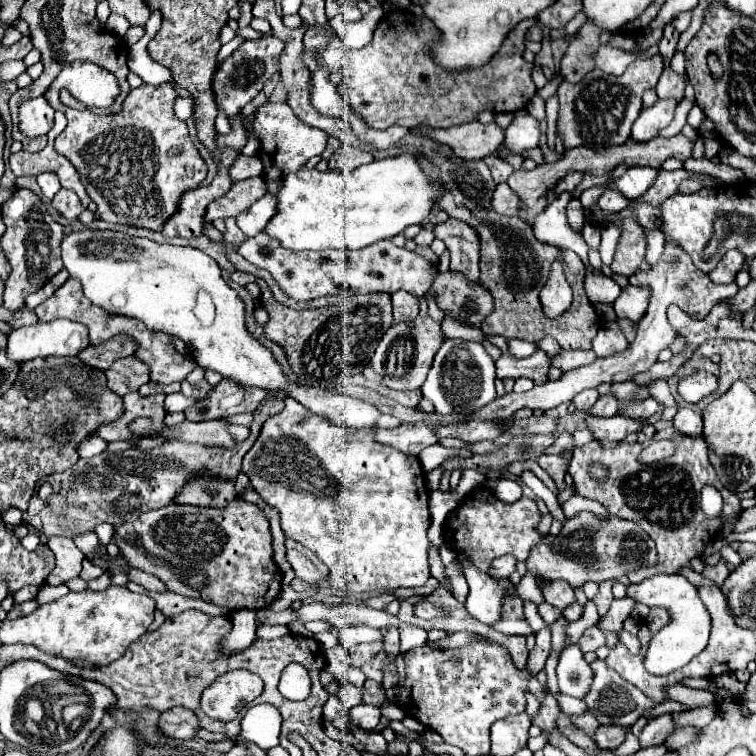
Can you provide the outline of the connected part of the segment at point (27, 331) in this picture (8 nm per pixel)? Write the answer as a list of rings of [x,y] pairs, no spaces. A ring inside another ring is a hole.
[[[56,319],[48,323],[34,323],[26,327],[18,327],[8,335],[8,357],[14,361],[26,361],[36,357],[66,357],[66,355],[78,355],[82,349],[88,347],[88,331],[86,325],[70,319]]]

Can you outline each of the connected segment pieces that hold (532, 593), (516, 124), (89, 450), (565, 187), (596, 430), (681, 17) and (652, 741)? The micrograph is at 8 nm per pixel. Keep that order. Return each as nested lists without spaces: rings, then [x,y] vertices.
[[[526,573],[526,575],[522,577],[522,581],[520,581],[520,585],[516,587],[516,591],[518,591],[518,595],[522,597],[522,601],[534,601],[536,605],[540,605],[540,603],[544,601],[542,589],[538,589],[536,579],[534,579],[534,575],[530,575],[530,573]]]
[[[524,109],[516,111],[514,121],[506,129],[506,145],[520,155],[524,149],[538,147],[538,139],[540,139],[540,123],[534,121],[532,115],[528,115],[528,111]]]
[[[97,434],[90,435],[78,446],[78,454],[80,458],[92,458],[107,449],[107,442]]]
[[[568,173],[568,175],[556,185],[554,193],[560,195],[560,193],[564,193],[564,191],[572,191],[580,181],[582,181],[582,173]]]
[[[614,415],[608,419],[586,417],[586,423],[596,441],[624,441],[628,433],[638,433],[646,427],[646,423],[636,423],[636,419],[626,419],[622,415]]]
[[[690,11],[678,13],[678,15],[672,19],[672,27],[674,27],[678,33],[686,31],[686,29],[688,29],[688,25],[690,25],[690,17],[692,17],[692,13],[690,13]]]
[[[660,715],[652,719],[644,731],[640,733],[640,747],[652,747],[652,745],[662,745],[672,733],[676,731],[676,723],[672,715]]]

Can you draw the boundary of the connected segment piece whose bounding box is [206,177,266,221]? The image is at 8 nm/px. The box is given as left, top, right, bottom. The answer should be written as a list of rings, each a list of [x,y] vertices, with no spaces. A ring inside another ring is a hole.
[[[248,177],[244,181],[236,181],[232,189],[220,199],[208,205],[206,221],[214,221],[218,217],[236,217],[246,213],[254,201],[266,195],[266,183],[262,177]]]

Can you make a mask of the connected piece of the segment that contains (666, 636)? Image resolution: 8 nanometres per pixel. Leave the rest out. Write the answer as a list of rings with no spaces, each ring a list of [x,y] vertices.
[[[656,575],[640,583],[626,587],[626,597],[632,597],[636,603],[646,607],[664,607],[672,613],[672,621],[656,633],[656,639],[648,647],[648,665],[646,669],[654,675],[668,675],[682,669],[690,663],[708,643],[710,635],[710,615],[702,601],[698,599],[698,589],[682,575]]]

